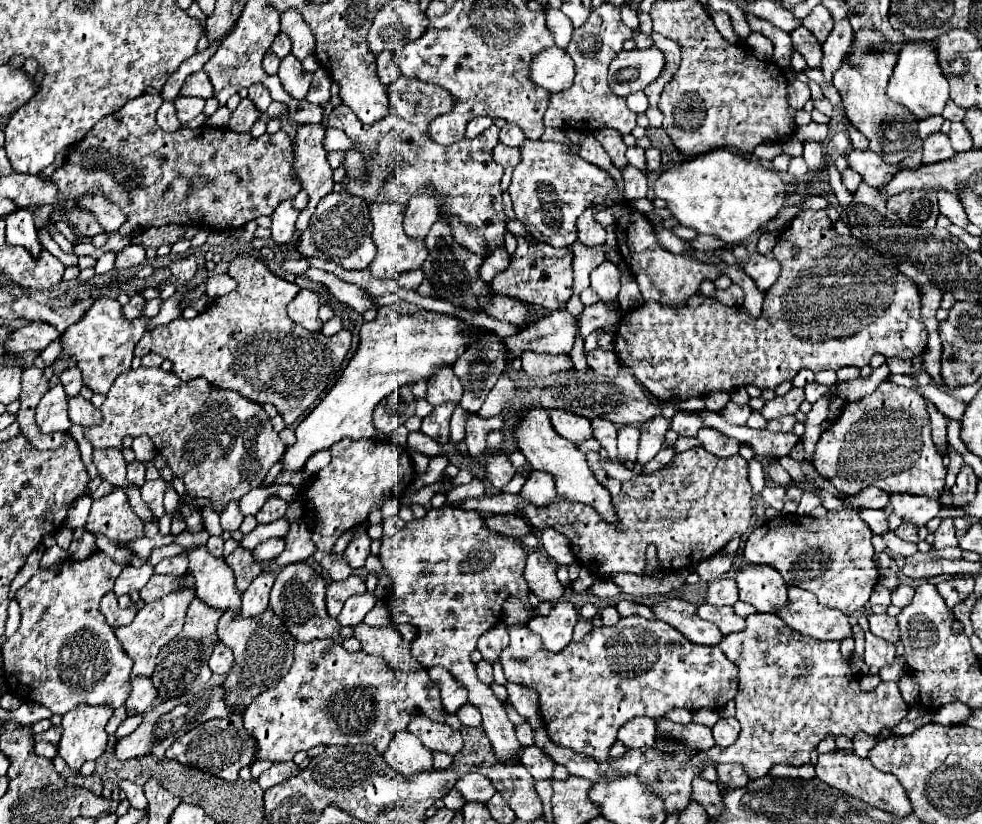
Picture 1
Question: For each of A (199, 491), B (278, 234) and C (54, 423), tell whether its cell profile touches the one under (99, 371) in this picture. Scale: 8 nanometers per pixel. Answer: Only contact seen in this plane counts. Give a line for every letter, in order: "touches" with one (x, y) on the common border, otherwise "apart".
A: touches (116, 378)
B: apart
C: apart

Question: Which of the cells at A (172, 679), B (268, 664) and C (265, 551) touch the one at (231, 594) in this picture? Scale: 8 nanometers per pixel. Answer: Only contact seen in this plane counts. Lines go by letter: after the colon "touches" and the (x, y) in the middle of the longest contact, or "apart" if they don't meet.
A: touches (209, 605)
B: touches (231, 611)
C: apart

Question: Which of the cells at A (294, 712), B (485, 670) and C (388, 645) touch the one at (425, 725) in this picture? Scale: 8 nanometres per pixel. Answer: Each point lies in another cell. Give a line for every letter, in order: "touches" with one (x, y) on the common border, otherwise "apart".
A: touches (426, 717)
B: apart
C: apart

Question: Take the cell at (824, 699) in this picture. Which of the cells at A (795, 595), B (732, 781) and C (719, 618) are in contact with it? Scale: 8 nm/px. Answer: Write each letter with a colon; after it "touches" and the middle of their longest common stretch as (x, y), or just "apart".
A: touches (800, 632)
B: touches (741, 764)
C: touches (738, 630)

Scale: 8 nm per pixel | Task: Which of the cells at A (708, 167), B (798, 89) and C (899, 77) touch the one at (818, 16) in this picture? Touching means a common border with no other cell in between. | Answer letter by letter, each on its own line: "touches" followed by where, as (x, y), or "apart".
A: apart
B: apart
C: apart

